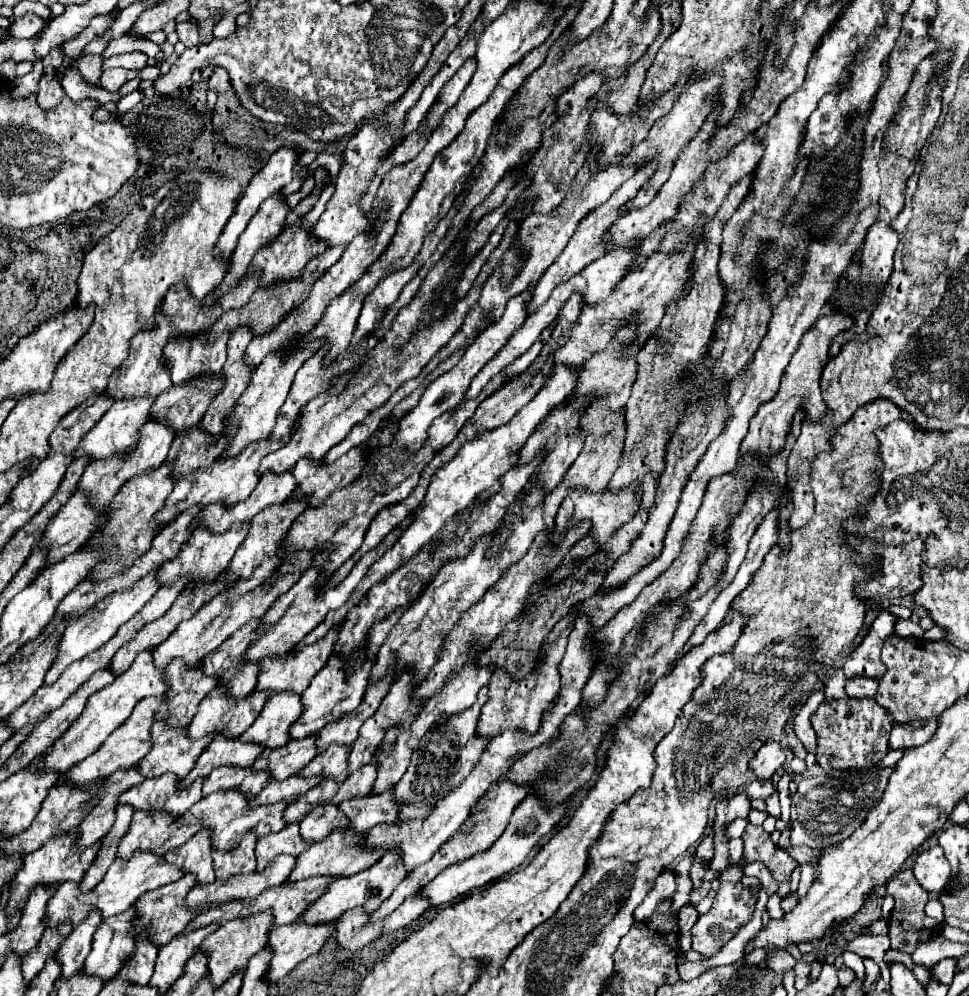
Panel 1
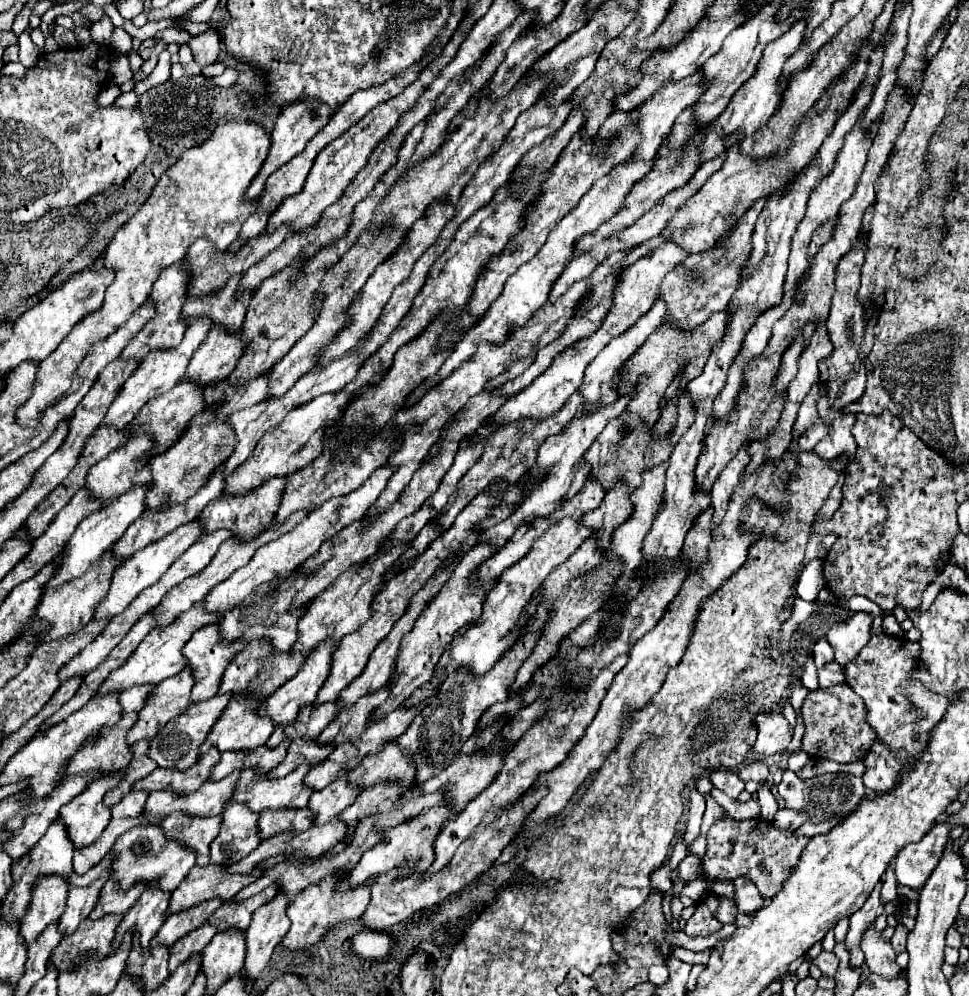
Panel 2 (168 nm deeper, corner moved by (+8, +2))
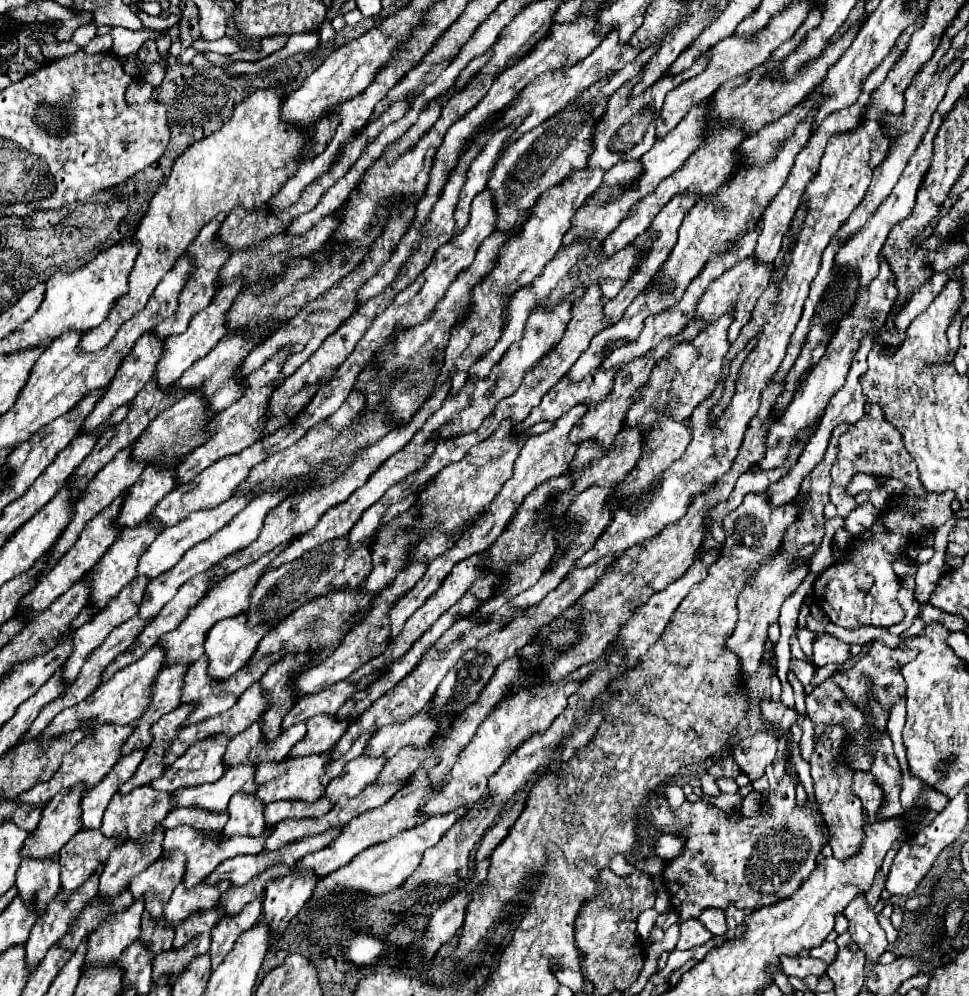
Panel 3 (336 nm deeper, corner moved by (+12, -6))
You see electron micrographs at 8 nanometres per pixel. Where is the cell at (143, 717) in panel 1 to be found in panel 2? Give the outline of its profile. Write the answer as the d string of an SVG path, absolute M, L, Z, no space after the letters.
M183 668L183 672L179 672L177 676L157 684L153 692L145 698L137 722L127 732L127 744L133 746L137 740L153 740L161 726L165 726L191 704L191 686L193 674L189 668Z

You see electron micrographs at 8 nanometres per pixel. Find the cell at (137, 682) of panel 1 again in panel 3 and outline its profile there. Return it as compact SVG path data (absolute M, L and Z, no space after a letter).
M287 544L267 552L267 556L263 556L263 560L257 560L255 564L251 564L251 568L241 568L239 572L231 572L231 576L225 576L219 584L215 584L209 594L189 612L189 616L179 624L177 630L169 632L163 636L161 646L165 648L165 664L173 664L173 662L181 662L181 664L193 664L197 658L203 656L203 640L207 638L207 632L213 628L215 622L225 620L229 616L237 616L241 612L247 610L247 596L251 596L251 588L255 588L255 584L259 582L259 576L263 576L263 568L267 568L267 564L271 564L271 560L285 548Z

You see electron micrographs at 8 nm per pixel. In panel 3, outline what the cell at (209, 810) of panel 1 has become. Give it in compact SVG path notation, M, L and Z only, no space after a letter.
M375 732L371 734L361 734L357 738L357 742L353 742L353 746L349 748L349 752L345 752L343 756L339 756L337 760L331 758L331 752L319 754L319 756L303 756L303 758L285 758L281 762L263 762L257 764L257 774L255 774L255 784L257 784L257 796L263 800L263 804L275 802L275 800L305 800L305 802L315 802L319 796L323 796L327 784L337 778L341 774L341 768L355 760L357 756L363 754L363 748L367 748L367 740L371 740L371 736L375 736Z

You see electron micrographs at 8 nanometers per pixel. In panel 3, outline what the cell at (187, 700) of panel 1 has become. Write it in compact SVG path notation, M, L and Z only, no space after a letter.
M239 614L215 624L205 642L209 674L217 680L233 676L251 660L259 640L271 630L271 626L273 624L259 624L249 628L247 614Z

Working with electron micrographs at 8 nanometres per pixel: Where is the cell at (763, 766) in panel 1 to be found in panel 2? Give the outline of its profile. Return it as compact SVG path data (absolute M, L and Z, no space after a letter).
M779 710L759 712L757 716L757 742L753 746L753 754L757 758L767 758L773 754L783 754L791 742L791 728L785 716Z

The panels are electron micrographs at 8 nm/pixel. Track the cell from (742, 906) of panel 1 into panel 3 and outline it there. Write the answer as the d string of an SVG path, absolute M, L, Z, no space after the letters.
M687 920L679 926L679 942L677 950L691 950L693 946L705 944L713 938L713 934L699 922L699 920Z

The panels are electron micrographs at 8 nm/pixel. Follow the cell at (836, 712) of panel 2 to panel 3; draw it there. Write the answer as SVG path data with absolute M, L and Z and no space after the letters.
M825 680L817 686L811 694L805 696L807 702L807 716L815 724L817 738L823 734L825 726L843 724L847 732L857 732L865 724L863 712L843 696L843 690L833 682Z

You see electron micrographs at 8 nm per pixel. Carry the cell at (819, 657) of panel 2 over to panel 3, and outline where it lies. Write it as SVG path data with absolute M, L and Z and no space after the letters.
M805 626L805 628L801 628L801 632L797 634L797 638L799 638L799 644L801 644L807 660L811 662L811 642L813 642L813 634L811 634L811 632L807 630L807 626Z

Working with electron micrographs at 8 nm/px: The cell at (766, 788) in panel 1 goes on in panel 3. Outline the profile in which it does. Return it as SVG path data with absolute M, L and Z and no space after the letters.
M771 728L759 730L753 736L739 740L733 748L733 758L751 780L757 780L765 772L765 766L775 760L775 754L777 754L777 736L775 730Z

